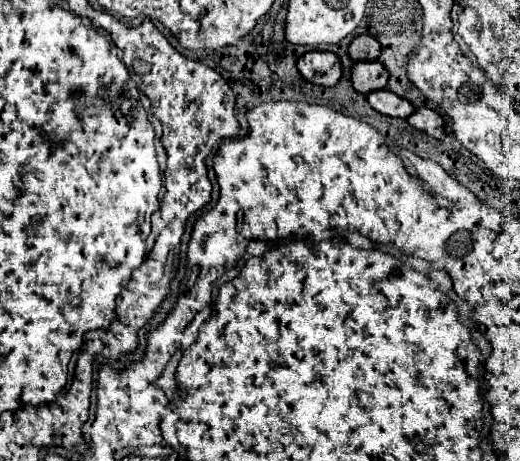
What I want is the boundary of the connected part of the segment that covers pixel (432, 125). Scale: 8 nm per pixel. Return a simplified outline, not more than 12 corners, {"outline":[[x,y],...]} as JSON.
{"outline":[[428,107],[416,109],[408,123],[434,139],[444,139],[444,119]]}

